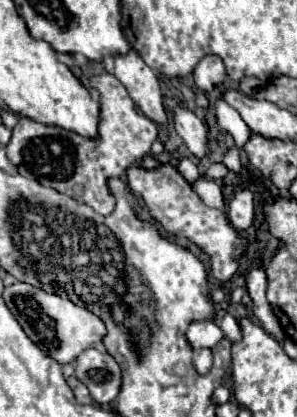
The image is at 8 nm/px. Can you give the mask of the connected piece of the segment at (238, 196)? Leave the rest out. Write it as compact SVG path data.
M238 189L228 201L228 219L236 231L246 231L254 221L254 193Z

